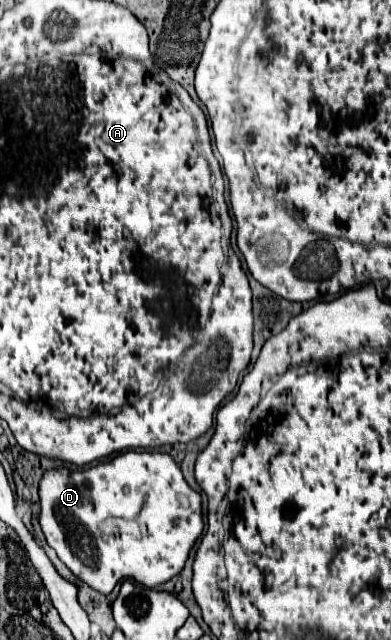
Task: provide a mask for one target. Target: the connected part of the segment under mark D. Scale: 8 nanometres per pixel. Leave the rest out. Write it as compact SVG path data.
M126 451L116 455L112 461L106 463L98 463L94 467L88 469L50 469L44 473L42 481L40 481L40 525L44 531L44 537L48 541L48 545L58 553L60 561L74 573L78 575L84 583L88 583L92 589L102 591L104 595L112 593L112 589L116 587L118 581L124 579L132 579L138 581L146 587L156 587L158 583L164 583L168 579L172 579L174 575L178 575L190 555L190 549L194 547L196 539L200 537L202 529L204 529L204 521L202 521L202 499L196 491L190 489L190 485L184 481L180 467L174 463L174 459L168 453L148 453L148 451Z

